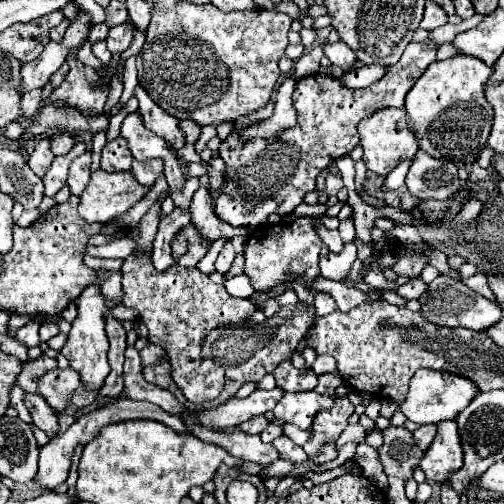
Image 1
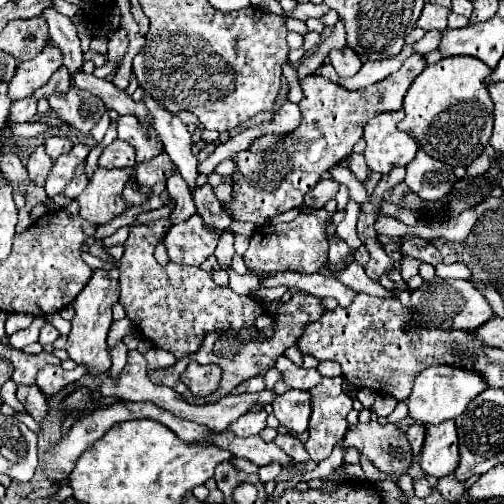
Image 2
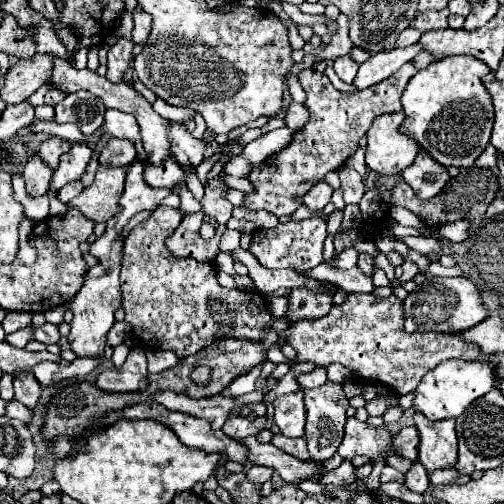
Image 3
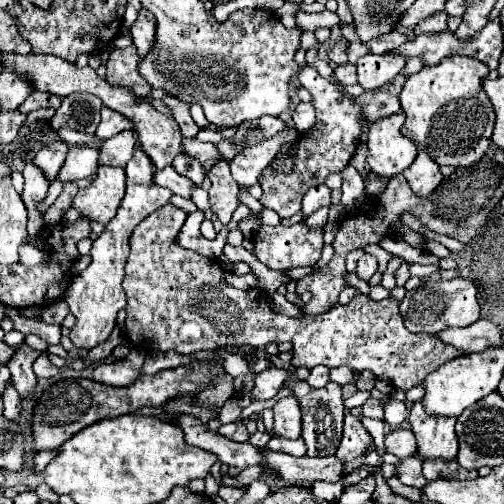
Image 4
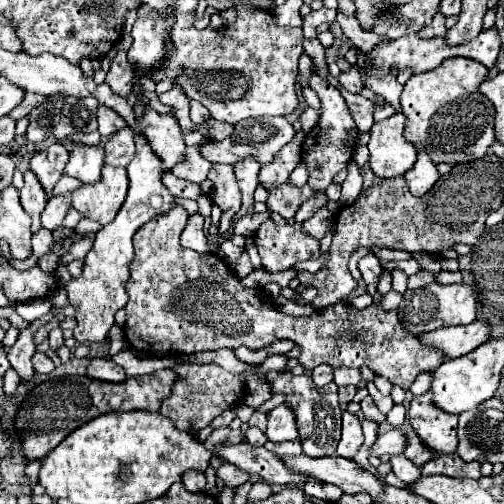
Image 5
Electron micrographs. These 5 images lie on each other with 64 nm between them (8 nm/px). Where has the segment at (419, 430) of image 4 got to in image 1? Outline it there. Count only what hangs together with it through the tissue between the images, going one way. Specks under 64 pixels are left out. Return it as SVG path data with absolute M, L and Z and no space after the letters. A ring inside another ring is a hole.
M454 420L438 424L438 434L434 444L426 450L420 468L426 474L426 480L442 484L452 472L462 468L464 452L460 444L460 434Z

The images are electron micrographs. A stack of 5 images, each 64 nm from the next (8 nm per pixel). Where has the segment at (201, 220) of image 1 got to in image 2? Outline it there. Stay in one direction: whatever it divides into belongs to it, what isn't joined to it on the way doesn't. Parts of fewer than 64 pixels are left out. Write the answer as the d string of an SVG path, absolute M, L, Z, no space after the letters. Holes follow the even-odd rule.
M204 184L198 190L194 190L192 200L196 204L196 214L202 218L204 226L208 230L216 230L220 234L222 232L232 232L230 230L232 220L228 220L228 214L224 212L220 200L214 196L210 184Z

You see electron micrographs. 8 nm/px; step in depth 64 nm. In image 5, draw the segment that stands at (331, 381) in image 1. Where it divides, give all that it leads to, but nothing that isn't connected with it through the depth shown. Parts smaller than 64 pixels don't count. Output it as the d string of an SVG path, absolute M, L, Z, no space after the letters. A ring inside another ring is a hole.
M248 366L248 372L254 374L264 374L274 388L274 394L286 394L288 406L296 412L296 424L300 432L300 442L304 446L304 454L312 458L320 456L332 456L336 454L336 446L340 442L340 404L338 404L338 386L334 382L326 384L326 388L316 388L312 384L310 376L292 376L292 374L280 374L280 372L262 372L260 366Z

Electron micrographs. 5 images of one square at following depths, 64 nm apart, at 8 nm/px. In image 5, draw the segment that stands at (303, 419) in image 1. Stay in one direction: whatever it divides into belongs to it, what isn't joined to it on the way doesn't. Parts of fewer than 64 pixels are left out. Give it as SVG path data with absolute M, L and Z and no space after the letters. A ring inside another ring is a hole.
M284 402L276 406L268 414L268 428L266 436L272 442L284 442L284 440L296 440L298 438L298 426L296 426L296 416L292 408Z

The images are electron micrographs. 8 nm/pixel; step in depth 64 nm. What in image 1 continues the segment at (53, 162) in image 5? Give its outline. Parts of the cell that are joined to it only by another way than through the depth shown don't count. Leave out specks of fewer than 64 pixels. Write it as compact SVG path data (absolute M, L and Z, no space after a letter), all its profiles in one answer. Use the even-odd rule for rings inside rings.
M58 132L58 134L52 136L52 152L54 152L56 156L68 154L72 146L74 146L72 134L68 134L68 132Z

